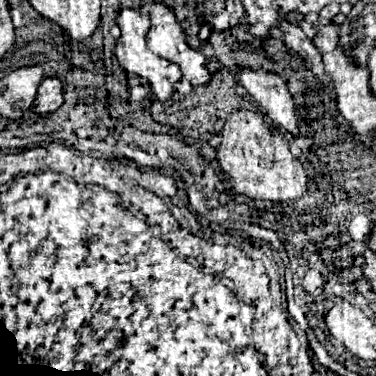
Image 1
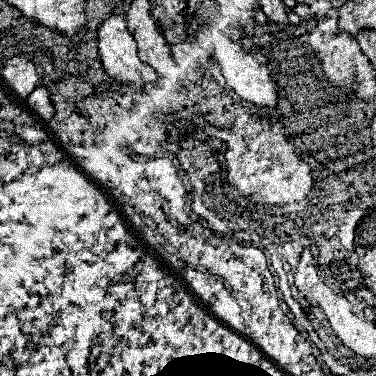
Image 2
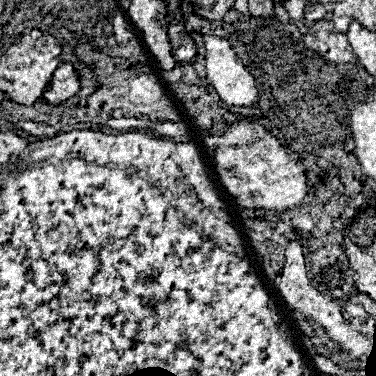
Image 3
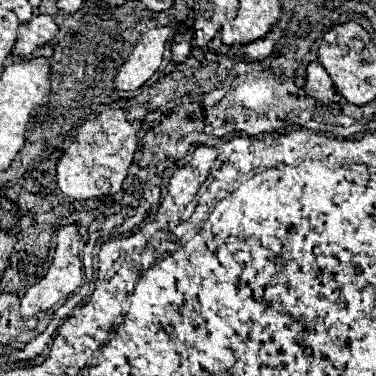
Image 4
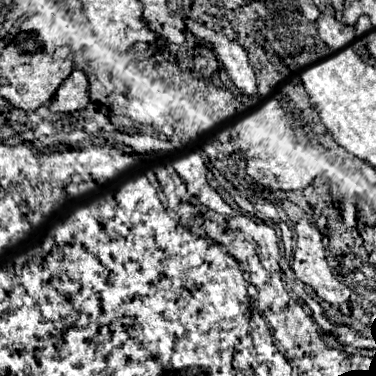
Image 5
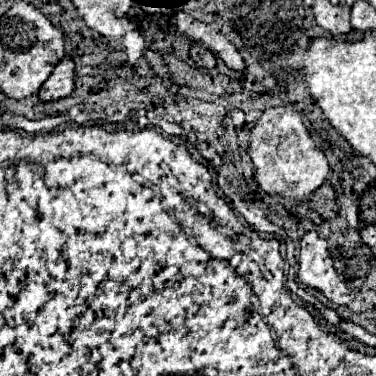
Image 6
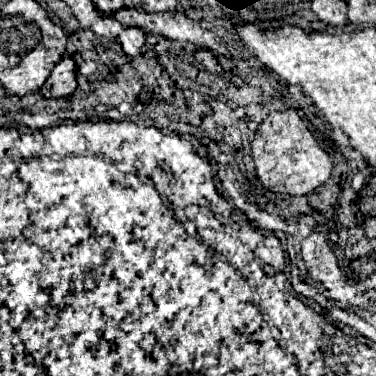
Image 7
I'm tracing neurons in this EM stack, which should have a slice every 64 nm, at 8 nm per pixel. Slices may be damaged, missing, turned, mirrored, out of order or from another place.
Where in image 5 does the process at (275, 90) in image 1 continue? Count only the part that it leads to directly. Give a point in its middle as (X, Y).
(235, 60)

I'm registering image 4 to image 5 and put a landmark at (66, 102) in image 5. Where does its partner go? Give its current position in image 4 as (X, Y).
(323, 91)

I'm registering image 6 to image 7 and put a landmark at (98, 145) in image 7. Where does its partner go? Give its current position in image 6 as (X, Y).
(98, 145)

